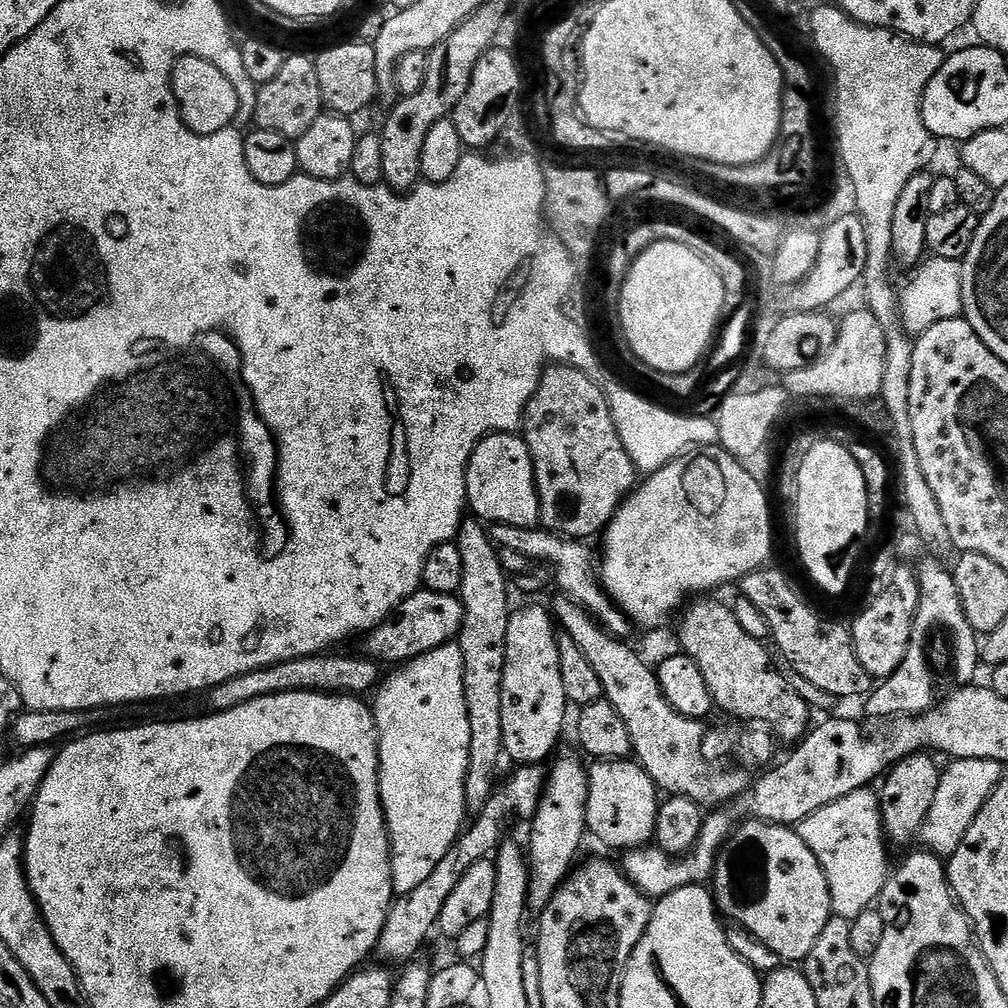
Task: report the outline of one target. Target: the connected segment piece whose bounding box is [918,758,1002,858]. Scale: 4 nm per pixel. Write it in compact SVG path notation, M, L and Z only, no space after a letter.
M966 758L952 760L949 765L949 768L945 767L941 771L938 794L934 794L934 806L930 806L926 822L918 833L919 839L924 839L923 847L941 858L953 856L958 846L962 846L966 830L992 796L996 783L1000 781L1002 775L1002 765L997 760Z

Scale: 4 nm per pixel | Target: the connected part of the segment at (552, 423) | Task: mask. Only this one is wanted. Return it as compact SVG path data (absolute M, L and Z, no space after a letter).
M556 362L545 367L540 373L540 385L534 390L530 402L524 411L522 421L522 435L528 444L528 449L532 455L532 465L534 466L534 478L536 479L536 493L540 499L540 524L549 532L557 533L565 538L583 541L584 536L592 536L603 533L606 525L612 520L612 514L620 507L621 500L636 487L638 483L638 469L636 463L630 458L626 447L622 444L618 430L615 428L614 418L611 408L607 404L604 392L599 385L595 384L590 377L583 372L581 367L573 366L567 362Z

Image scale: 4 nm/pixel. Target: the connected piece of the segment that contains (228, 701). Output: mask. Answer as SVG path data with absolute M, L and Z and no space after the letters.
M359 654L360 656L332 655L303 656L297 660L272 664L268 668L258 668L255 672L247 672L241 676L230 678L207 693L209 709L212 712L225 712L227 708L242 704L254 696L285 690L347 690L352 694L365 694L364 692L370 691L369 693L371 693L377 687L378 681L381 679L380 671L382 671L381 665L377 661L364 654Z

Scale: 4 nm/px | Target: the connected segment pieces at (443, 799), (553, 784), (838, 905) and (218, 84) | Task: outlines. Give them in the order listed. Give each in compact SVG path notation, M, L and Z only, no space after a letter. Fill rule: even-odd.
M459 643L442 644L389 672L392 673L389 674L388 681L386 681L386 676L375 693L377 696L376 704L374 703L374 715L376 732L380 735L380 801L384 807L384 820L388 823L388 841L392 844L392 891L396 894L403 894L414 890L414 886L426 882L426 878L434 874L434 866L442 862L442 858L452 849L452 843L460 837L465 827L464 783L466 782L466 766L470 762L470 718L466 714L466 694L462 682L462 650ZM412 692L420 692L420 700L412 700Z
M572 752L559 756L551 761L548 768L548 781L544 784L544 793L538 810L532 815L530 821L532 829L528 832L528 844L526 843L528 912L532 914L546 910L546 906L573 869L572 859L575 858L584 836L586 837L588 768Z
M871 787L854 790L838 798L838 802L830 802L814 810L800 821L798 831L802 842L806 842L826 874L832 915L841 916L850 922L858 918L865 908L879 901L890 868L884 865L886 837L884 823L880 821L880 802Z
M183 56L172 67L172 89L176 105L180 108L180 116L184 120L184 125L200 136L218 134L218 130L226 130L237 123L236 115L240 112L240 92L232 85L231 78L220 68L223 67L219 63L203 60L197 56Z

